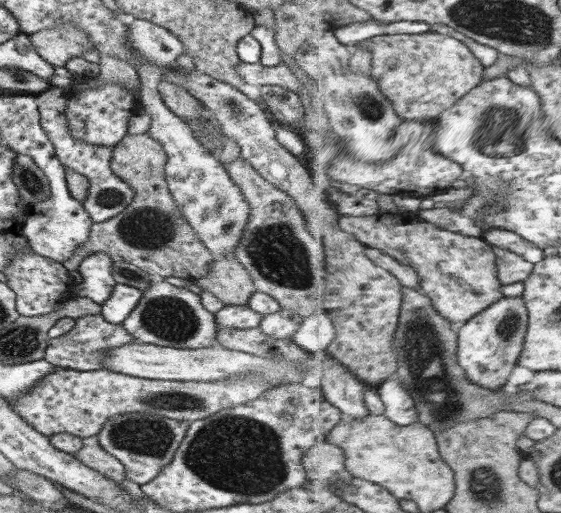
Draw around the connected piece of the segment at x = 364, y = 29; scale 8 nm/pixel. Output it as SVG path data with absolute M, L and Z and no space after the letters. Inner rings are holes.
M371 18L369 21L354 23L345 27L337 28L336 34L347 46L353 47L359 42L382 35L397 34L422 34L432 31L432 25L425 22L397 22L382 24L379 20Z

